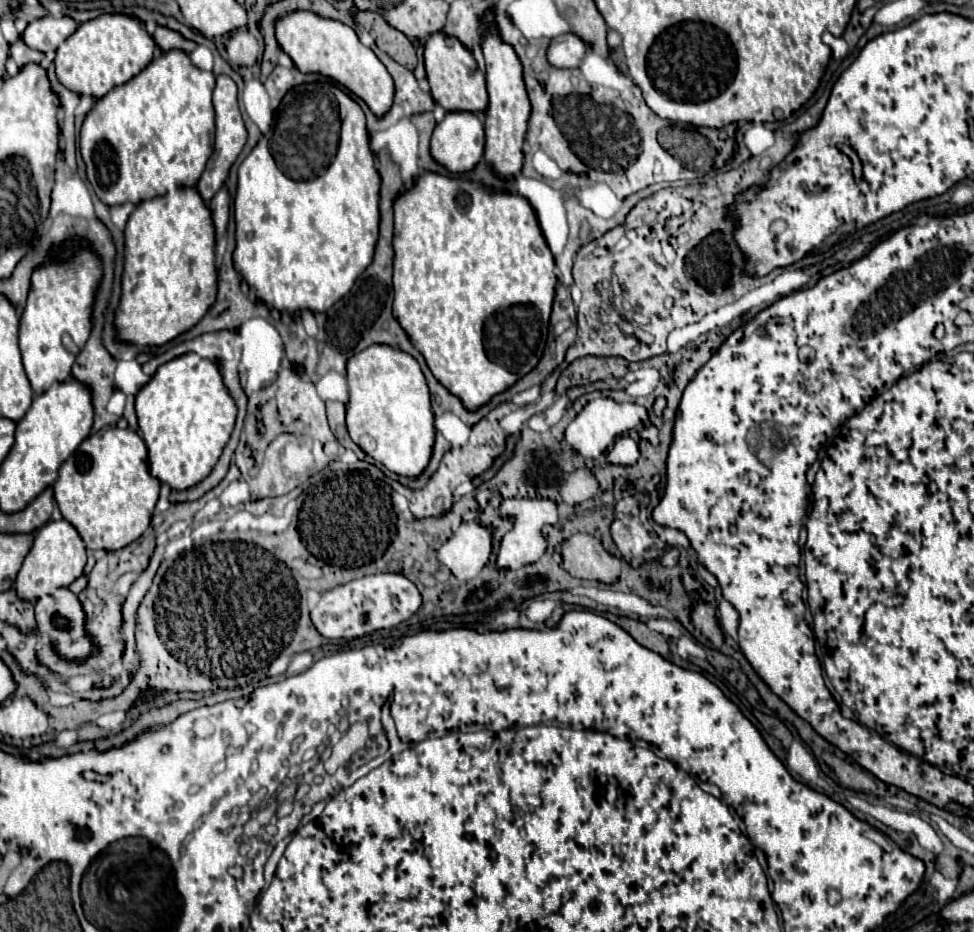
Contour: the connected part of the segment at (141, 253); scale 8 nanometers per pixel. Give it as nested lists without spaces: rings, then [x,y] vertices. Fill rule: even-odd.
[[[184,186],[178,194],[164,194],[136,204],[126,224],[126,262],[122,276],[122,300],[116,316],[120,340],[140,346],[162,346],[180,332],[192,328],[214,304],[218,294],[216,260],[216,230],[208,204],[194,186]]]

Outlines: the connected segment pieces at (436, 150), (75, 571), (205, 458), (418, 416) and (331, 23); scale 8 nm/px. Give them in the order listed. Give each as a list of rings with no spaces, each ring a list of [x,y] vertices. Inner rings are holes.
[[[448,112],[446,118],[434,128],[430,152],[436,162],[444,164],[450,172],[468,172],[484,154],[484,124],[476,112]]]
[[[64,518],[52,520],[36,532],[34,544],[18,572],[16,592],[22,600],[32,602],[42,592],[52,592],[60,586],[70,586],[84,572],[84,566],[86,566],[86,546],[84,546],[80,534],[76,532],[76,528]]]
[[[188,352],[164,362],[136,394],[136,416],[148,446],[150,472],[160,482],[170,484],[172,490],[198,484],[220,458],[232,434],[236,412],[236,402],[224,384],[216,360]]]
[[[372,344],[346,362],[348,394],[346,424],[350,438],[388,470],[418,476],[426,468],[434,444],[434,414],[426,378],[418,362],[388,344]]]
[[[294,10],[276,20],[274,32],[280,48],[292,58],[300,72],[320,72],[334,78],[350,92],[360,96],[376,116],[382,116],[382,112],[390,108],[394,98],[394,82],[390,80],[386,66],[368,46],[358,40],[356,32],[344,22],[324,18],[310,10]]]

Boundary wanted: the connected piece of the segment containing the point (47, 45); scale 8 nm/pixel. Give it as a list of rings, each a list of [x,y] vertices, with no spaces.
[[[44,16],[28,22],[22,40],[34,50],[48,52],[56,50],[68,38],[68,34],[74,32],[74,28],[78,28],[78,24],[70,16]]]

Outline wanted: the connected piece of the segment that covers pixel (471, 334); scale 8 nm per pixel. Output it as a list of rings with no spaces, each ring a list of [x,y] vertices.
[[[422,172],[410,188],[402,188],[398,198],[394,200],[394,316],[410,336],[410,340],[422,352],[428,368],[432,374],[450,390],[454,392],[466,408],[474,410],[486,404],[494,394],[510,388],[516,380],[536,368],[542,352],[546,350],[546,336],[548,336],[548,320],[552,312],[554,300],[554,258],[544,240],[536,214],[530,202],[520,194],[498,192],[494,188],[484,186],[482,182],[466,180],[466,178],[448,178],[438,172]]]

